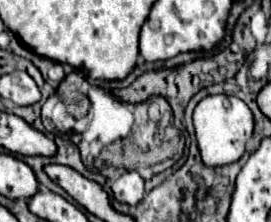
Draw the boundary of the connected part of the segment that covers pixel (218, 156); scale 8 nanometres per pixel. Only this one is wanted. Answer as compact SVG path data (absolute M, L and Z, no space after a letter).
M206 96L194 110L194 128L202 162L206 166L224 166L240 160L240 156L246 152L246 142L254 132L254 116L250 108L236 96Z

